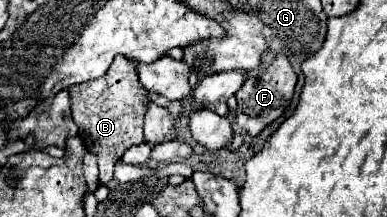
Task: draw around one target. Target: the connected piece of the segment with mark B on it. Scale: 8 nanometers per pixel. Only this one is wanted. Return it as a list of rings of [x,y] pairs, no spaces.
[[[117,57],[109,71],[87,83],[73,85],[71,93],[71,111],[79,127],[79,135],[85,147],[99,157],[99,179],[109,183],[113,179],[113,167],[121,159],[127,147],[143,143],[143,117],[149,103],[157,101],[157,95],[147,91],[137,77],[133,61],[127,57]]]

